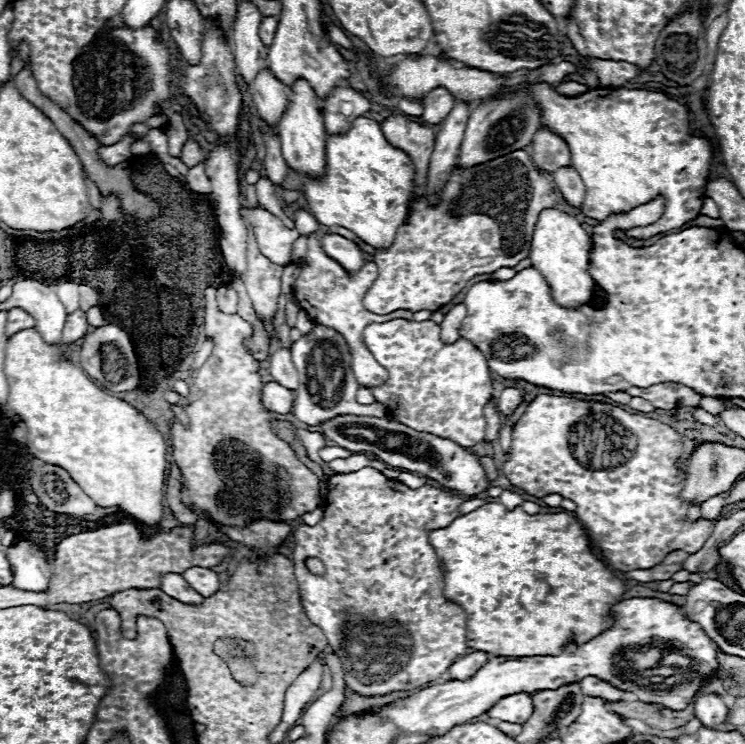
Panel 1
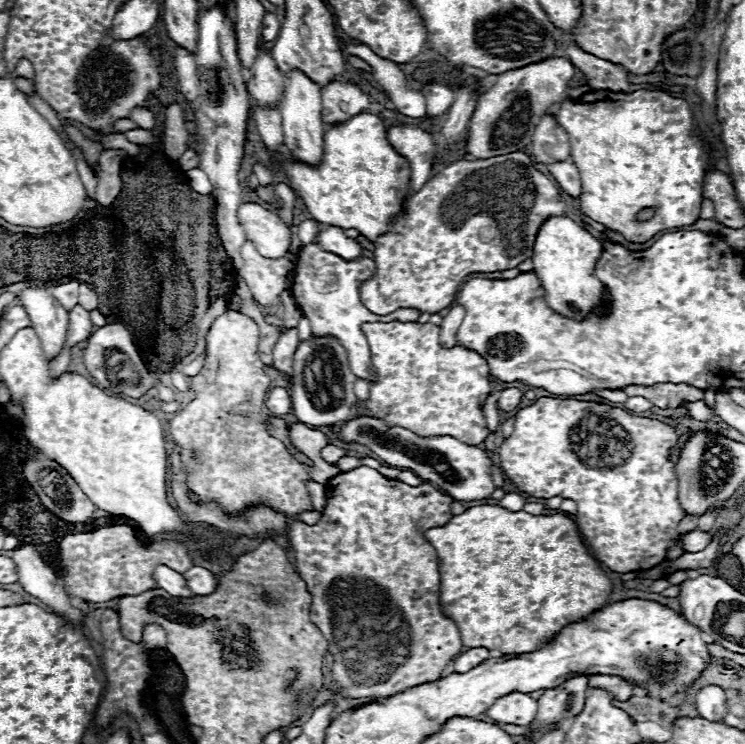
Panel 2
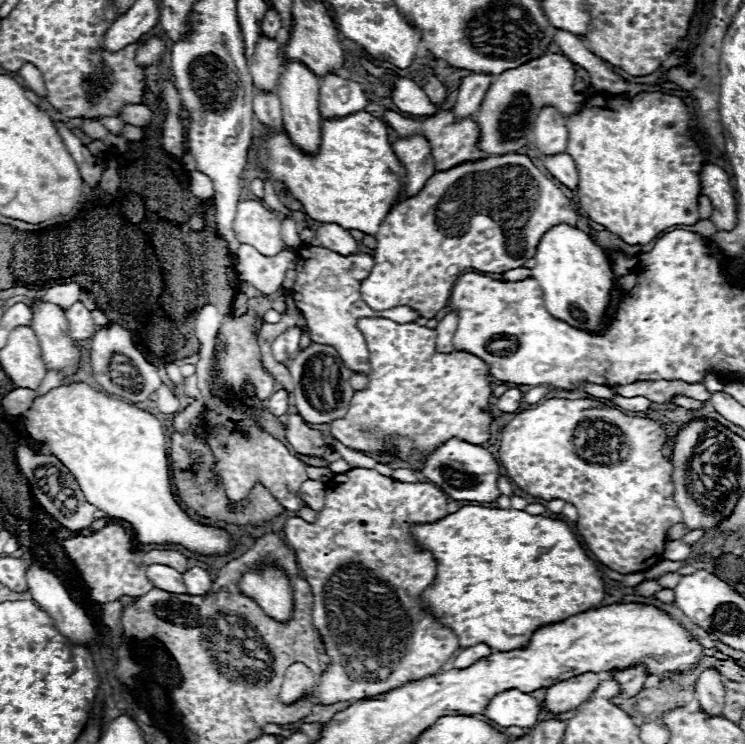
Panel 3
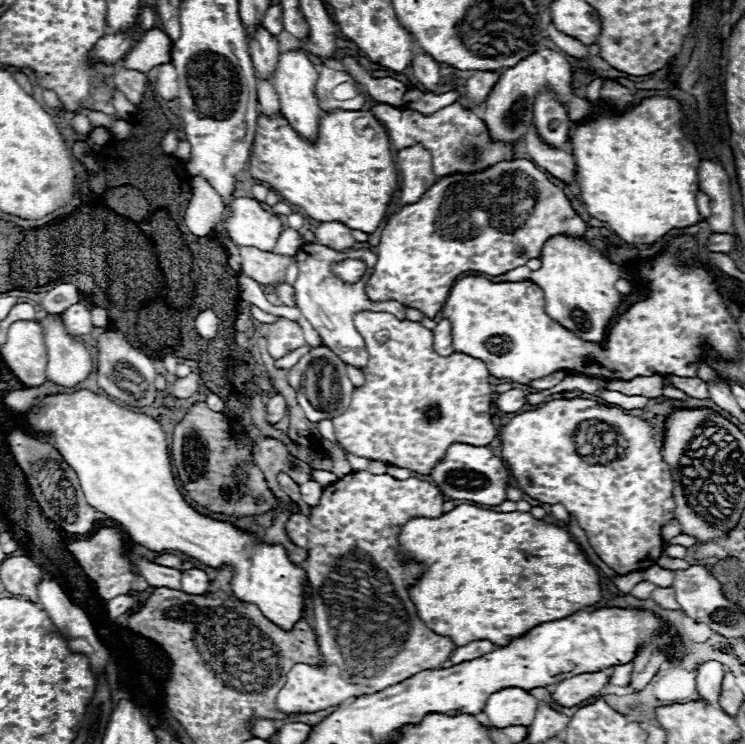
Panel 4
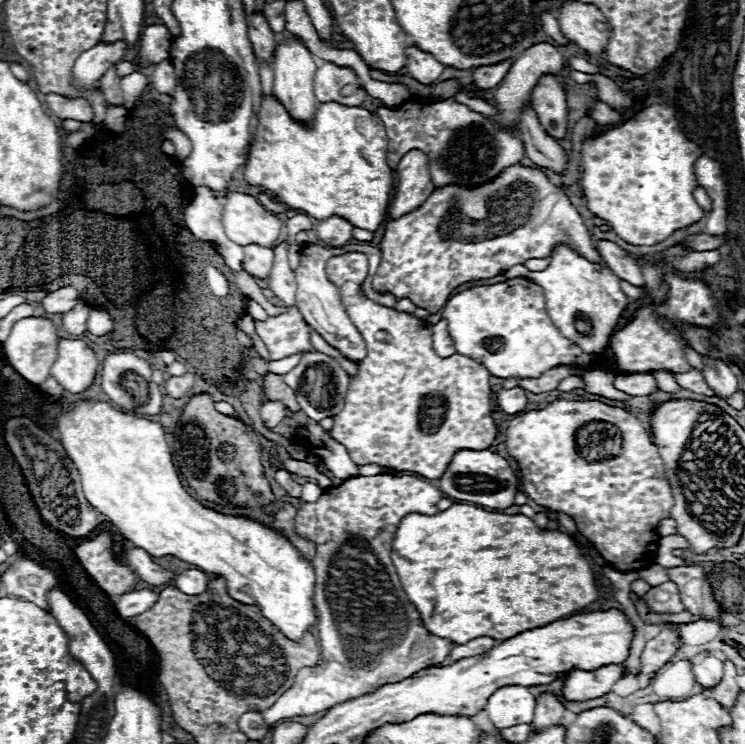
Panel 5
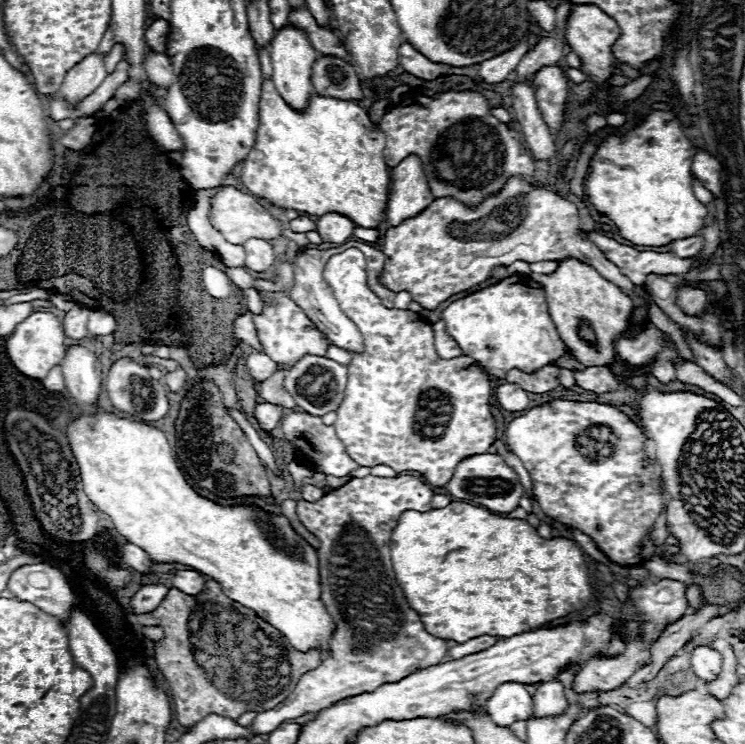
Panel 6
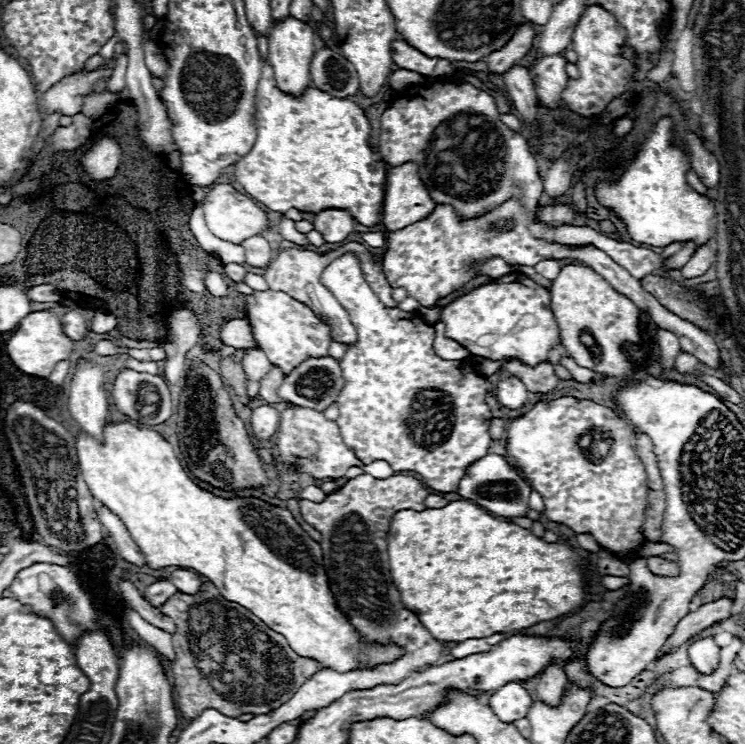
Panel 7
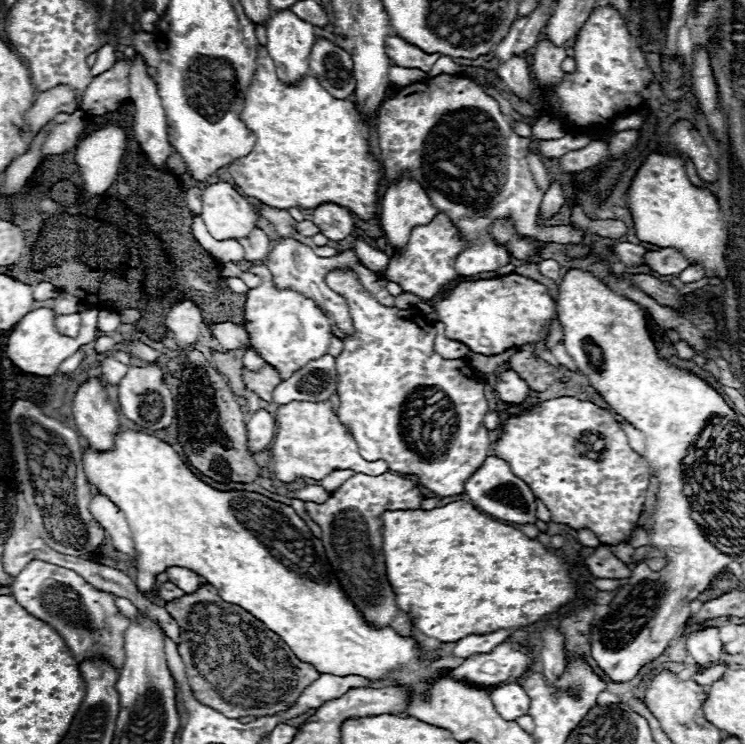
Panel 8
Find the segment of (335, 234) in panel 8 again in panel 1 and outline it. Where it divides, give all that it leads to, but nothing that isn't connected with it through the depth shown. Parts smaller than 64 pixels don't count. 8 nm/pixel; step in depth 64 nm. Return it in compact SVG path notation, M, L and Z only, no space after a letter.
M326 234L326 236L322 236L322 250L330 258L338 260L350 272L360 270L360 266L366 260L364 252L354 242L352 240L346 240L340 234Z

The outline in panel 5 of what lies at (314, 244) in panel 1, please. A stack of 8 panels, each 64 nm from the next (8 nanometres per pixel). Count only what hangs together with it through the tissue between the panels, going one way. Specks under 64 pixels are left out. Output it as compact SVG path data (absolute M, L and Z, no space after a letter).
M346 244L342 248L322 248L322 246L306 246L302 248L302 258L300 258L300 266L296 268L296 308L300 310L300 314L304 316L304 320L334 348L338 348L346 358L350 360L362 360L366 356L366 346L364 346L364 338L362 334L356 330L356 326L352 326L342 302L340 302L340 292L338 288L326 278L326 260L332 258L332 256L340 256L344 252L350 252L350 250L358 250L358 252L366 252L368 256L368 264L370 264L370 270L368 270L368 278L366 278L366 296L372 298L374 302L386 306L386 308L394 308L396 304L396 298L392 294L382 294L382 292L376 292L372 288L372 276L376 274L378 270L378 264L380 264L380 250L374 248L374 246L368 246L368 244Z

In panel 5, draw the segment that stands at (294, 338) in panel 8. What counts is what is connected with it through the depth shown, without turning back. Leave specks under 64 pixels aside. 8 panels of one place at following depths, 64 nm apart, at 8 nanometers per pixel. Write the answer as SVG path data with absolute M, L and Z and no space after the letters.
M288 306L286 312L278 316L256 320L256 334L266 344L272 360L282 360L300 352L314 352L310 328L296 306Z

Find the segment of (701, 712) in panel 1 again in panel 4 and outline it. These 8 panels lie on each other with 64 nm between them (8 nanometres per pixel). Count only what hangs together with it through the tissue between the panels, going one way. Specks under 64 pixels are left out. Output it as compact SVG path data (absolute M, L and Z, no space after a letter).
M708 660L700 664L696 670L696 690L700 698L704 698L710 704L718 704L722 678L724 678L724 666L720 662Z

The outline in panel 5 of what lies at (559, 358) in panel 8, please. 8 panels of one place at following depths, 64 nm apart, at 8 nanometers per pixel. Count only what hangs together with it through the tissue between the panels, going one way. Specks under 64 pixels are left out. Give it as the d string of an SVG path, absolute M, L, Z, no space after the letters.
M606 366L586 370L582 374L582 378L586 384L586 392L590 392L590 394L598 394L604 398L614 398L614 400L626 400L628 398L624 392L614 388L614 374Z

